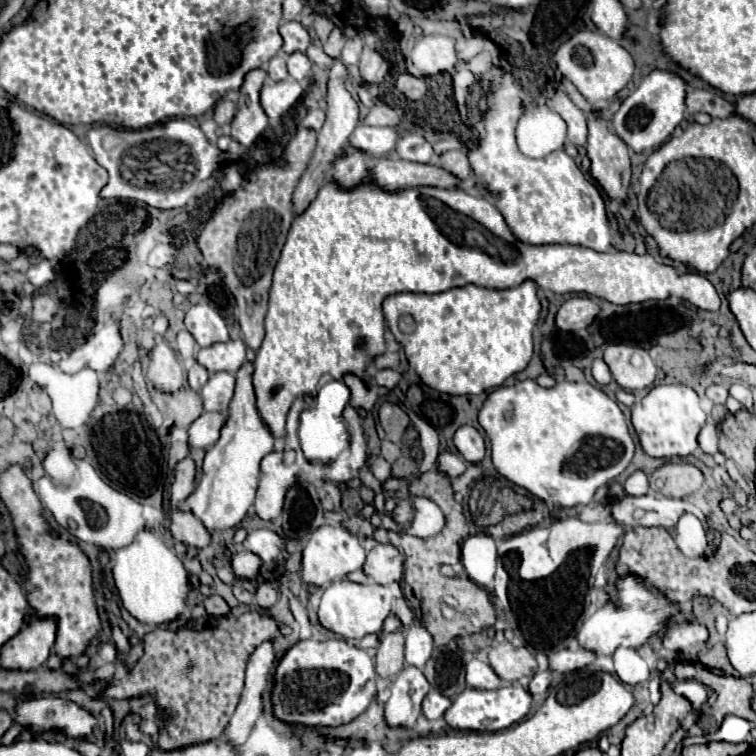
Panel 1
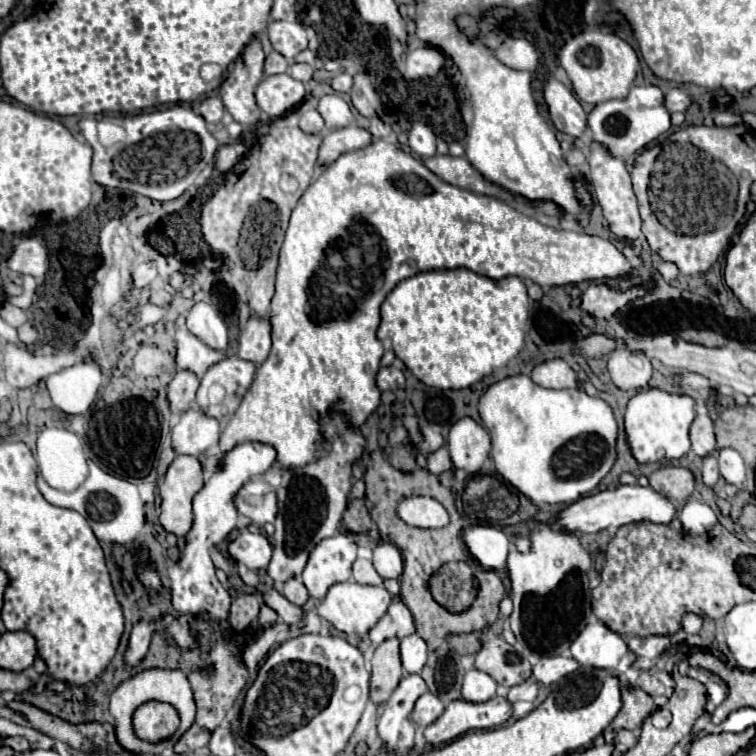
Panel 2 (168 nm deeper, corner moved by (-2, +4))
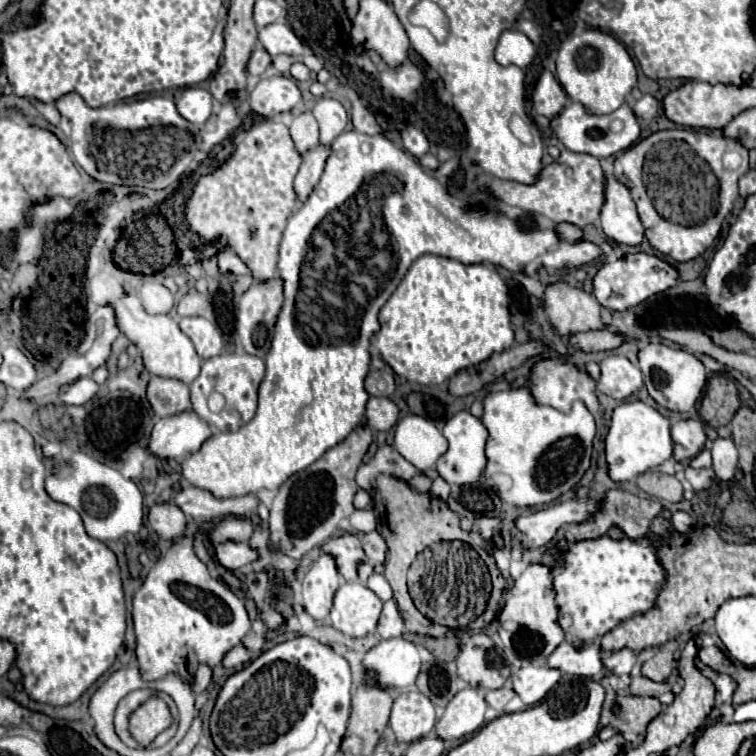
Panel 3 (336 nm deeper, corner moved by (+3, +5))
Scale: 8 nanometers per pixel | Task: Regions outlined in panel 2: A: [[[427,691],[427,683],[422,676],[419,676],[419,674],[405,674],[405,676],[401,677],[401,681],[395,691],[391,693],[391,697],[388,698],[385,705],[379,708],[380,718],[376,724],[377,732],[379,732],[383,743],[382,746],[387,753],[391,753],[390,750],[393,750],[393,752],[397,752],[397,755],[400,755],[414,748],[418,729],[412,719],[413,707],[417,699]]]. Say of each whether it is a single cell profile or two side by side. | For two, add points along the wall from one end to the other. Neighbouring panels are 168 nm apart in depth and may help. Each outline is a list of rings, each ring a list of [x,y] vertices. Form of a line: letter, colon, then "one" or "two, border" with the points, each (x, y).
A: one

